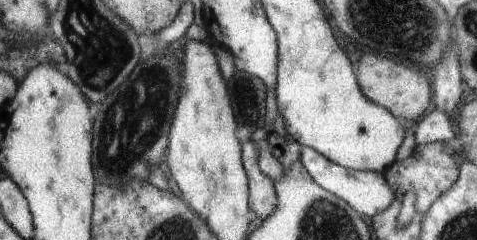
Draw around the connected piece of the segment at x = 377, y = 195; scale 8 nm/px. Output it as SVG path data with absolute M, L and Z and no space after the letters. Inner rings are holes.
M303 146L300 163L320 188L329 191L332 195L339 197L349 206L352 206L361 218L373 218L375 215L384 213L393 204L394 194L387 184L383 173L342 167L332 163L317 151L306 146Z

